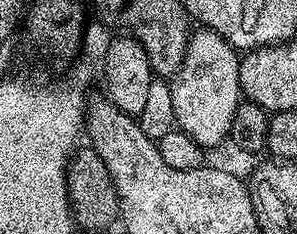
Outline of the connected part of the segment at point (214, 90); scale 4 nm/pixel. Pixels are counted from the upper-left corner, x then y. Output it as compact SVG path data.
M195 28L189 36L182 65L169 82L172 91L174 124L187 133L193 141L210 151L213 145L224 142L230 136L232 115L242 97L240 87L239 50L234 49L216 31Z

